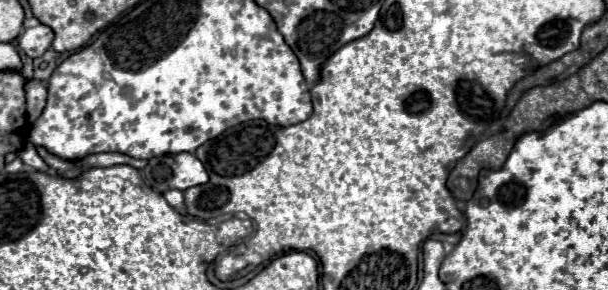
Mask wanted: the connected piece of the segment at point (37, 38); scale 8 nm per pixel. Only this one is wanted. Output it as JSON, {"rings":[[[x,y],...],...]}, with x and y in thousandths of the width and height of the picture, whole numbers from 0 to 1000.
{"rings":[[[61,86],[61,93],[48,93],[35,114],[31,128],[31,169],[38,169],[51,203],[67,197],[87,148],[87,100],[77,86]]]}

